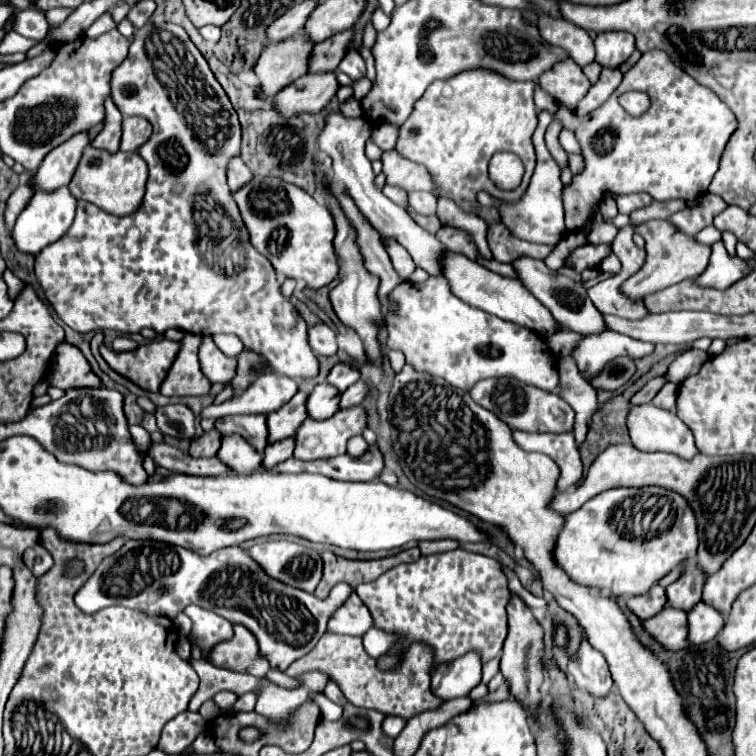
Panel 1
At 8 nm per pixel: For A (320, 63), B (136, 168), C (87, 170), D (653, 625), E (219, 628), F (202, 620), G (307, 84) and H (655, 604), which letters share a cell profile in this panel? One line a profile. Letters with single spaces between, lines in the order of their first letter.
A
B C
D
E F
G
H

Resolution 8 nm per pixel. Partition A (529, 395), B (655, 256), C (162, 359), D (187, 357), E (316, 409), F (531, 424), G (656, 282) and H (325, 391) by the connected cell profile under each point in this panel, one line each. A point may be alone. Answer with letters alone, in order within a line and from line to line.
A F
B G
C
D
E H

